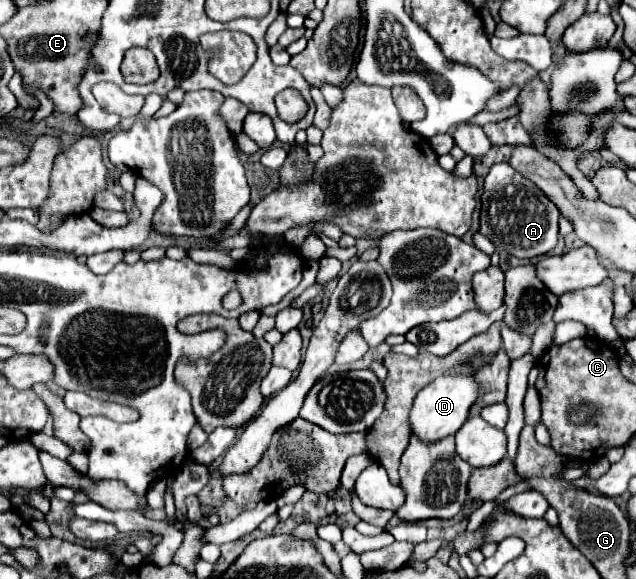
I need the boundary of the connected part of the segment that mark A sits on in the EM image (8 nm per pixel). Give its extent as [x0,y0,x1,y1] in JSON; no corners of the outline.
[480,163,558,259]

